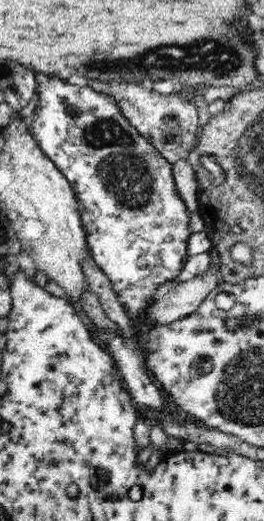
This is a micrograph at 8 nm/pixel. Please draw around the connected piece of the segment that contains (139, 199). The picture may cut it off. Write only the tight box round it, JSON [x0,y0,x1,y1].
[32,72,194,346]

